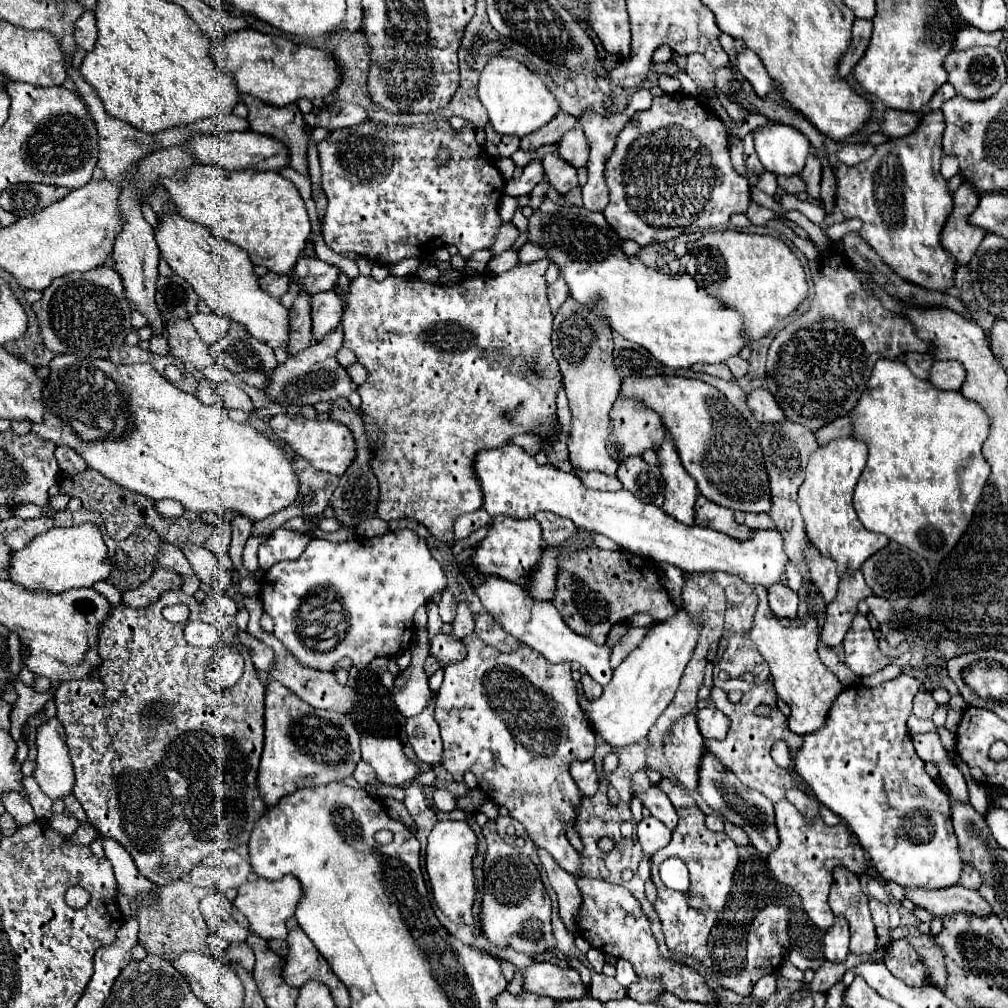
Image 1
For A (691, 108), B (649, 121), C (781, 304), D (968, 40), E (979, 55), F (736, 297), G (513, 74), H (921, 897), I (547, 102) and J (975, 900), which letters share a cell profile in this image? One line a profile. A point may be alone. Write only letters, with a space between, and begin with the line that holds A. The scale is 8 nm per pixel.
A B
C F
D
E
G I
H J

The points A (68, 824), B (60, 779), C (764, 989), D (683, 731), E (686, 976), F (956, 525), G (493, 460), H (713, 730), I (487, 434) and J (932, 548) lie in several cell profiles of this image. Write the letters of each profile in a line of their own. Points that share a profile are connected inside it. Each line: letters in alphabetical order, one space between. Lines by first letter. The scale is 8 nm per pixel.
A
B
C
D
E
F J
G
H
I

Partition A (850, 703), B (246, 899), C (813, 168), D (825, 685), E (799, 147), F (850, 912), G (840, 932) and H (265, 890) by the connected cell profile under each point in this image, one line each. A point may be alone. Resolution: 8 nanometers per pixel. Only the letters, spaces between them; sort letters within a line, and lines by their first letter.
A
B H
C
D
E
F
G

